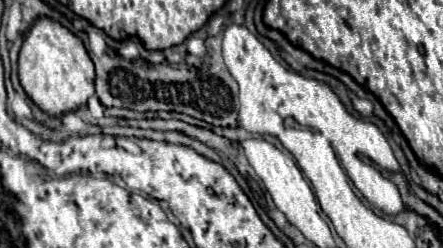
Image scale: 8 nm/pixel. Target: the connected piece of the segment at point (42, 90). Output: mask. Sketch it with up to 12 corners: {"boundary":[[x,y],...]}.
{"boundary":[[50,17],[26,31],[18,75],[48,115],[94,95],[82,39]]}

